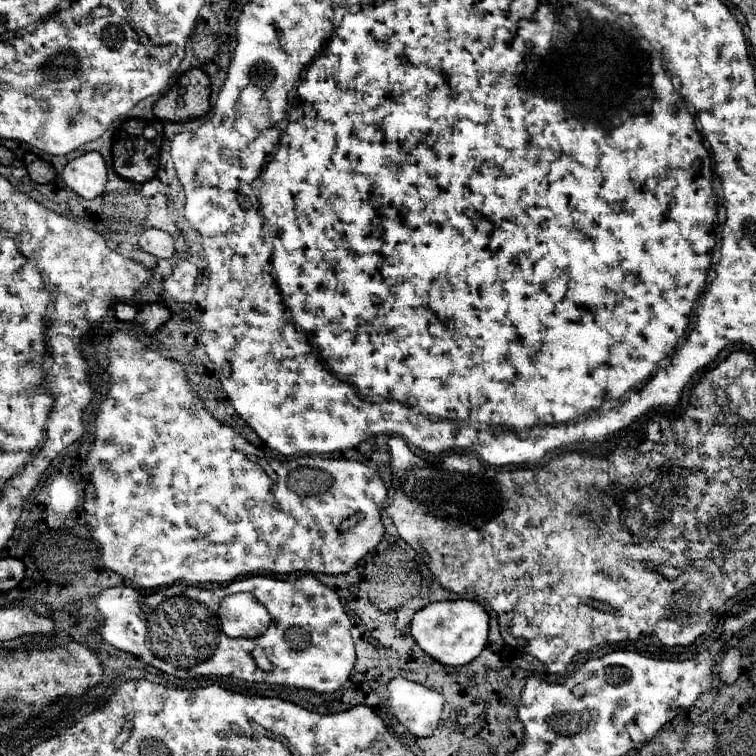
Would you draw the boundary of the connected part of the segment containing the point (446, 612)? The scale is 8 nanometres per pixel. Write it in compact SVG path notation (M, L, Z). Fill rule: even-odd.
M438 601L422 607L410 621L410 633L418 647L442 665L462 667L476 659L488 641L488 613L476 601Z

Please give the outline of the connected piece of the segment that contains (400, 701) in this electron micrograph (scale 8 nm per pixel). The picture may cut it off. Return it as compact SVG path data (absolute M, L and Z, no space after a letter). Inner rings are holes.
M394 677L388 683L388 703L394 717L416 737L428 737L436 731L444 707L440 693L410 681L406 677Z

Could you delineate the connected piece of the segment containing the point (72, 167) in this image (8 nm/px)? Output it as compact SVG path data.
M90 151L72 159L62 171L64 183L84 199L94 199L104 193L108 171L100 153Z

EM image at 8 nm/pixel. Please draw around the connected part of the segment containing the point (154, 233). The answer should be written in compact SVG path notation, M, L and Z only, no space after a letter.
M160 229L144 231L140 235L138 245L142 251L156 255L160 259L170 259L174 255L174 239L166 231L160 231Z

